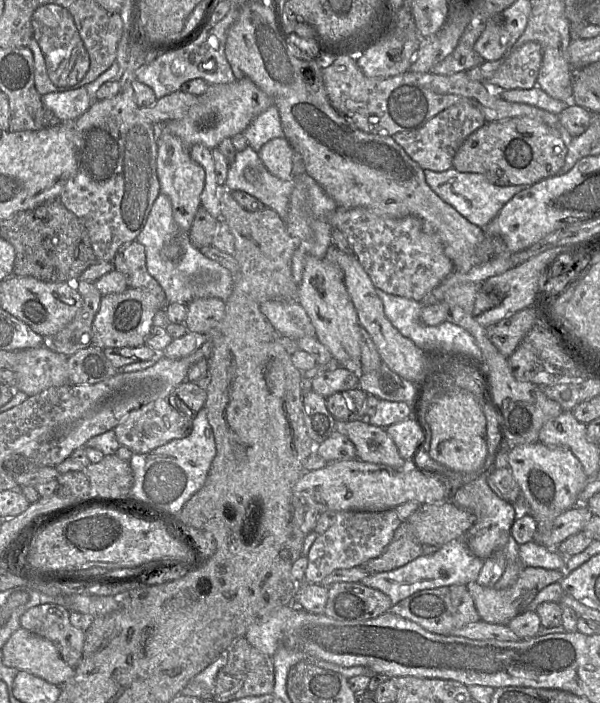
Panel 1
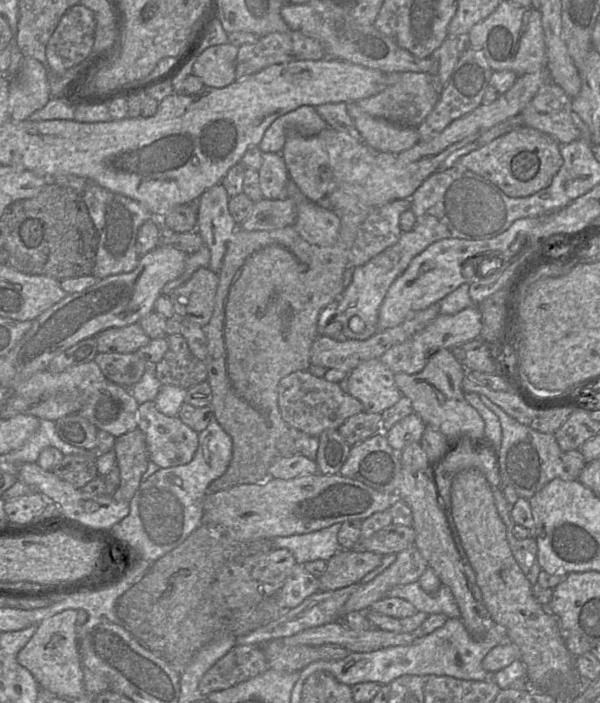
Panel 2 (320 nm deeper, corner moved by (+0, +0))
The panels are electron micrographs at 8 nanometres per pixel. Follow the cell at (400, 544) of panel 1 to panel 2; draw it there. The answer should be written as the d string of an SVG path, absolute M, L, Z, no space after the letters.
M356 548L339 550L326 563L326 570L319 577L319 591L335 591L359 582L377 568L384 555Z

